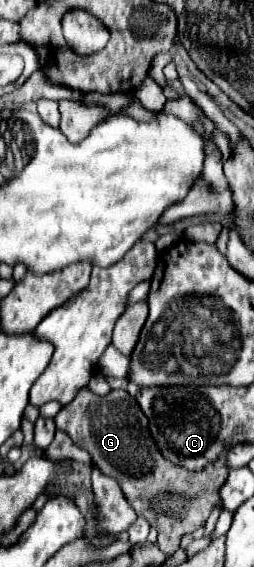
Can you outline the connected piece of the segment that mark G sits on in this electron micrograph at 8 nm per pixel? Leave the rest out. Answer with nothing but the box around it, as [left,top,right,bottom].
[54,387,230,551]

